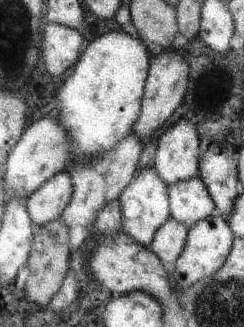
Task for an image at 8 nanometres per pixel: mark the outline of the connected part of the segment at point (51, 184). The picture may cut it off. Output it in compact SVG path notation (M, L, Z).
M61 171L46 181L27 200L35 226L46 225L62 217L73 196L74 183L70 171Z

